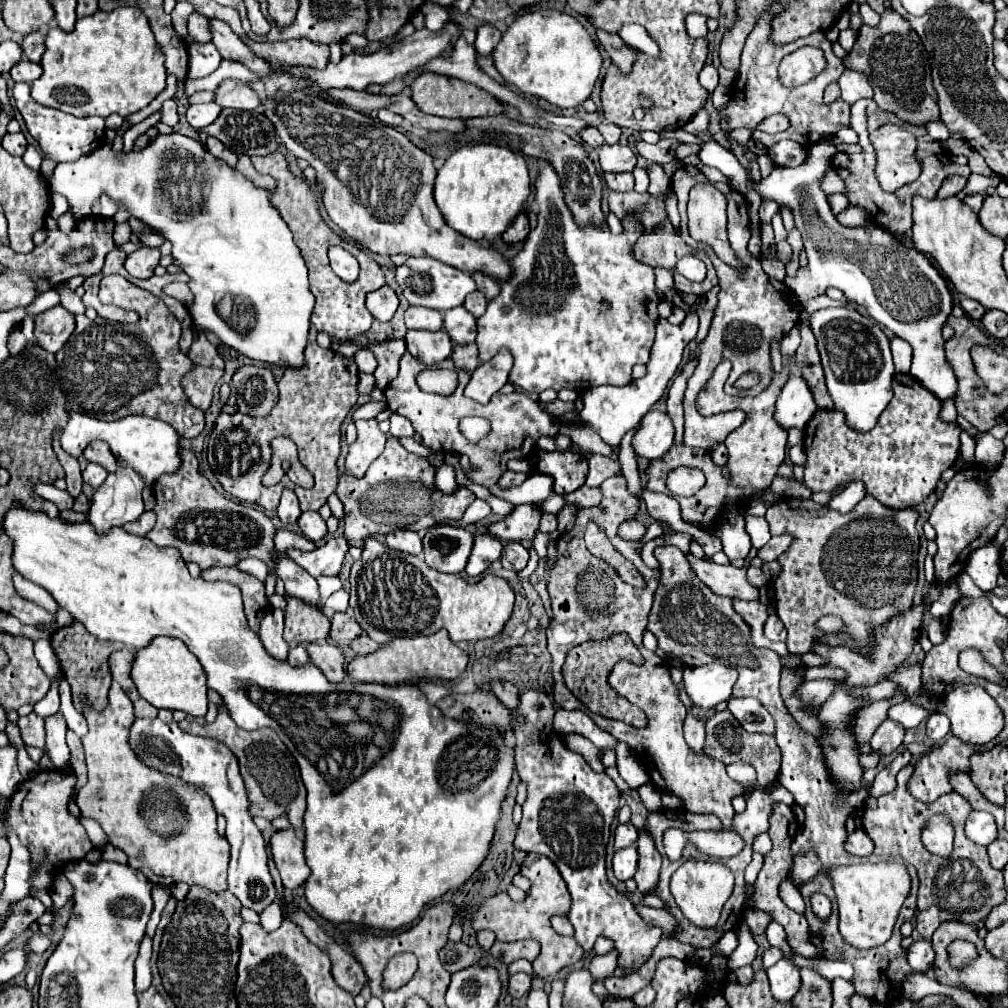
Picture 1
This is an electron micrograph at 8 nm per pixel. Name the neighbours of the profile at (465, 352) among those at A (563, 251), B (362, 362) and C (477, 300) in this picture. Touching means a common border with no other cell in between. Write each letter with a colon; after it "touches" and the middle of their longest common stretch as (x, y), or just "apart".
A: touches (477, 351)
B: apart
C: apart

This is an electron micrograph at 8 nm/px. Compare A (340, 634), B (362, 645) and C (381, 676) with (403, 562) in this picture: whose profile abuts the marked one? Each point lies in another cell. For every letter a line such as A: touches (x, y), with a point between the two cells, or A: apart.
A: touches (357, 621)
B: touches (371, 638)
C: touches (420, 635)

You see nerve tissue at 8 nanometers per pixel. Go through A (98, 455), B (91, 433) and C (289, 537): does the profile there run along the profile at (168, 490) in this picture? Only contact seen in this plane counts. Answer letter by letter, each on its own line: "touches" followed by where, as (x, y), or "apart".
A: apart
B: touches (173, 470)
C: touches (273, 539)

